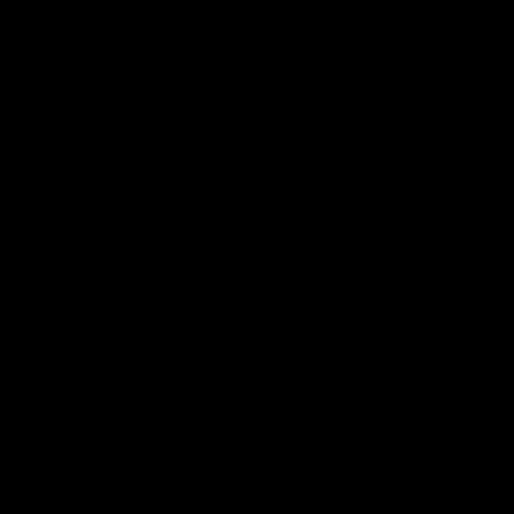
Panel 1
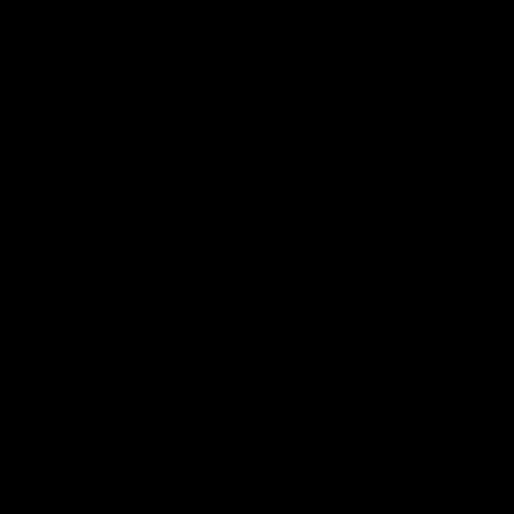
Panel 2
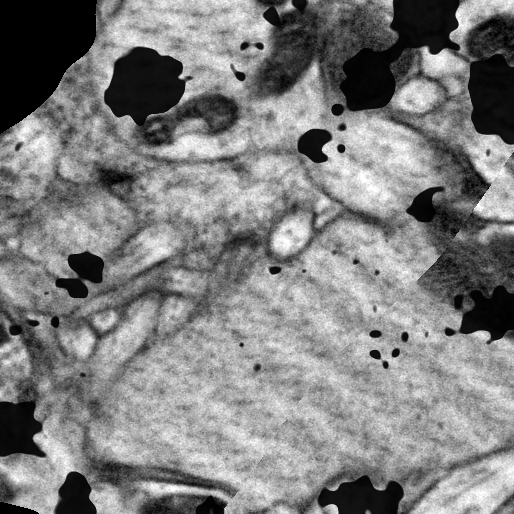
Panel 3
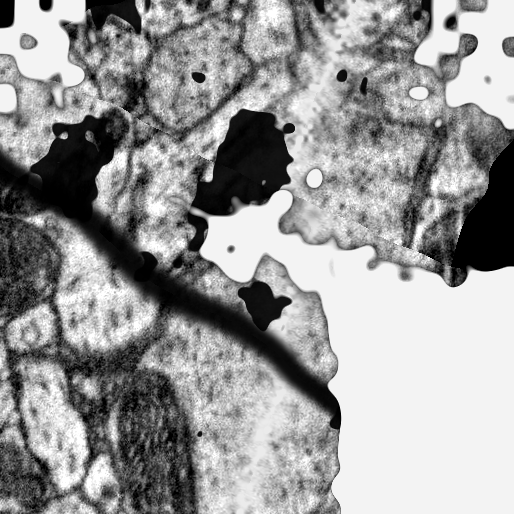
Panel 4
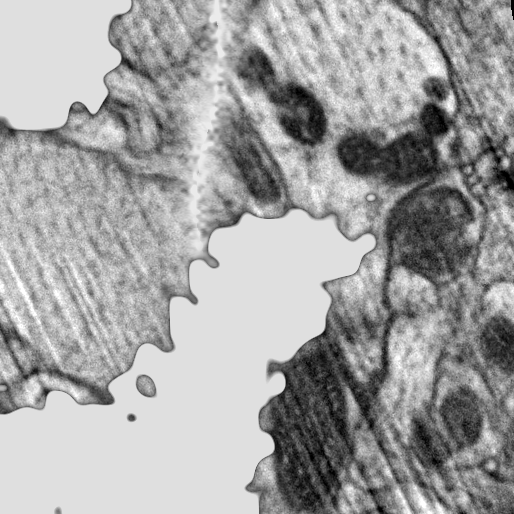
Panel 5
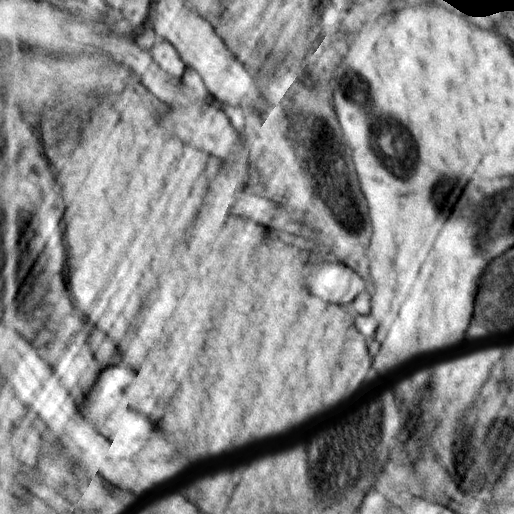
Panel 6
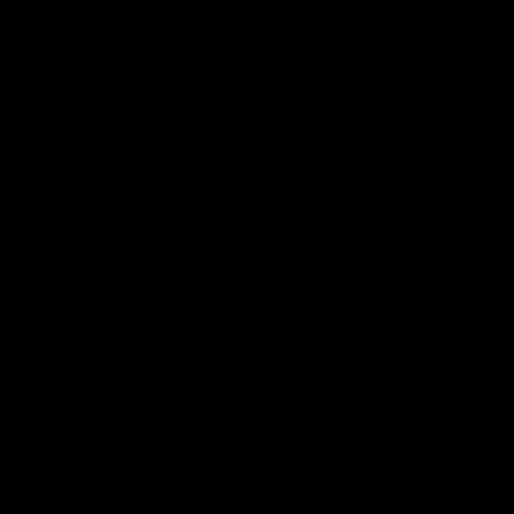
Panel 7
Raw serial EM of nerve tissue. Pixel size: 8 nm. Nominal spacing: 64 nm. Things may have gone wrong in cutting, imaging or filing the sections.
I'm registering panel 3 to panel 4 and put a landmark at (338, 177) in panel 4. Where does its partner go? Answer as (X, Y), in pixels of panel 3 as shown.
(153, 395)

